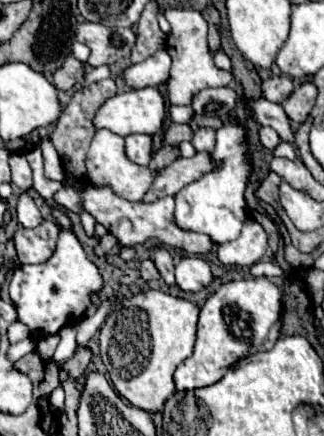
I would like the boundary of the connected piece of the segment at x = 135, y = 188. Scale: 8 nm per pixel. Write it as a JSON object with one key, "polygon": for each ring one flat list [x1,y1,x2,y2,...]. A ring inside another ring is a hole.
{"polygon":[[99,130,93,136,85,164,87,164,87,182,89,184,93,184,95,188,109,186,113,190,113,194,117,194,125,200,141,200,153,182,153,174,149,168,135,166,133,162,127,162,123,138,117,134,111,134,111,130]]}

